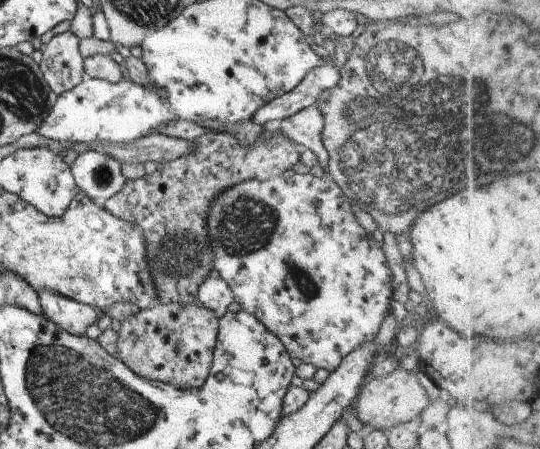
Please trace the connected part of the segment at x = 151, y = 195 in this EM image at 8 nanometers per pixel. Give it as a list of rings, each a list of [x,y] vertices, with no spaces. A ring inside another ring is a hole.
[[[279,129],[274,132],[266,130],[262,140],[246,147],[240,145],[237,137],[232,134],[204,132],[198,139],[192,141],[195,148],[192,153],[159,163],[156,171],[146,174],[142,179],[126,180],[124,187],[118,193],[101,203],[114,217],[138,226],[144,234],[147,260],[157,289],[158,304],[181,302],[194,305],[202,282],[209,275],[216,275],[211,239],[207,234],[207,217],[211,203],[222,192],[236,184],[251,179],[271,180],[294,167],[294,164],[301,159],[301,148],[290,142],[292,141]]]

